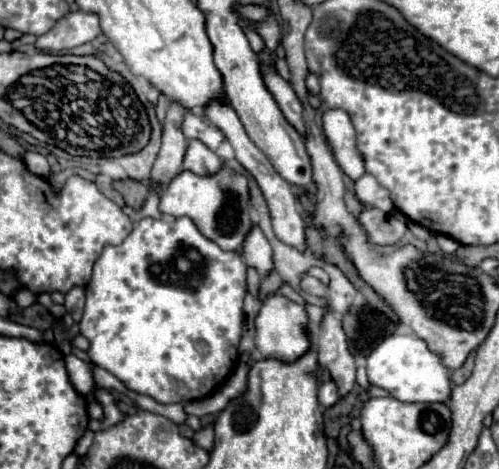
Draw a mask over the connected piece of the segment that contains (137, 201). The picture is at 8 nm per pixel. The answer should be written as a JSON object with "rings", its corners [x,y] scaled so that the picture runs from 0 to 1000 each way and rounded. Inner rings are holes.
{"rings":[[[238,384],[226,397],[246,418],[251,435],[263,439],[267,448],[279,448],[287,439],[295,414],[299,414],[299,401],[283,388],[271,388],[271,384]]]}

